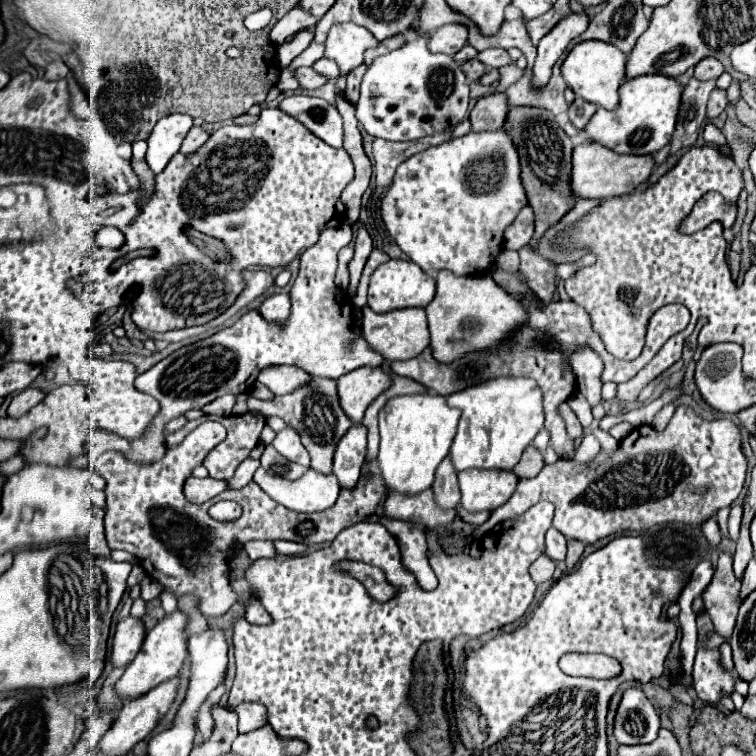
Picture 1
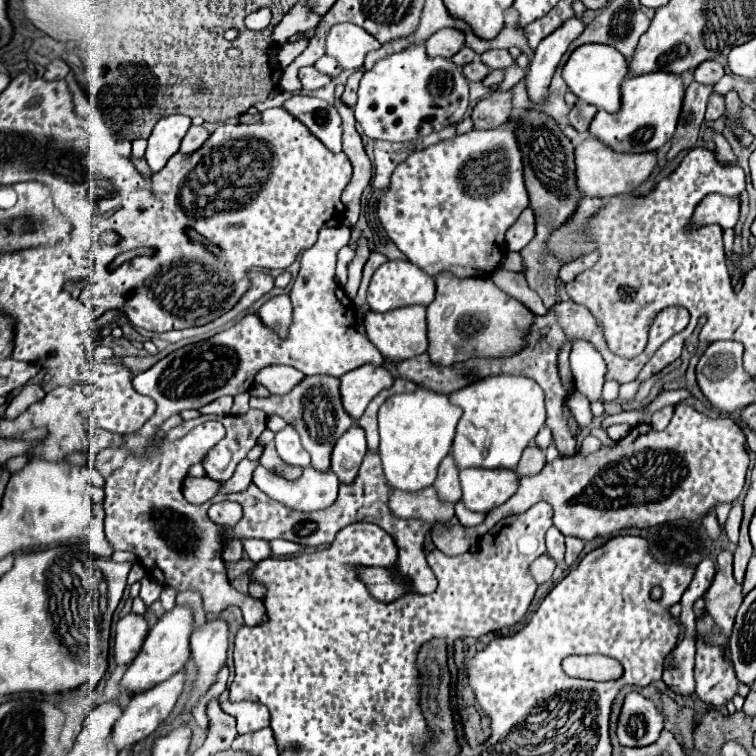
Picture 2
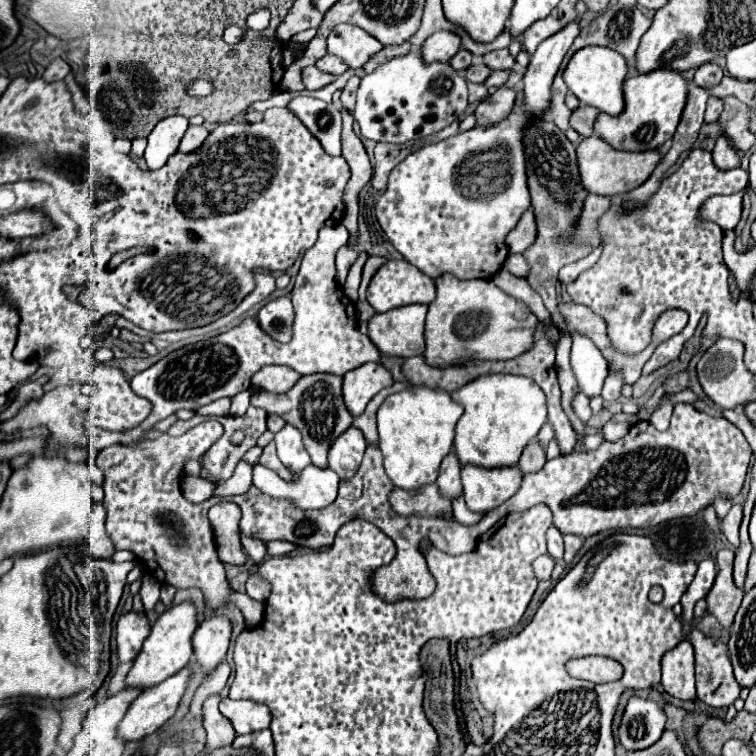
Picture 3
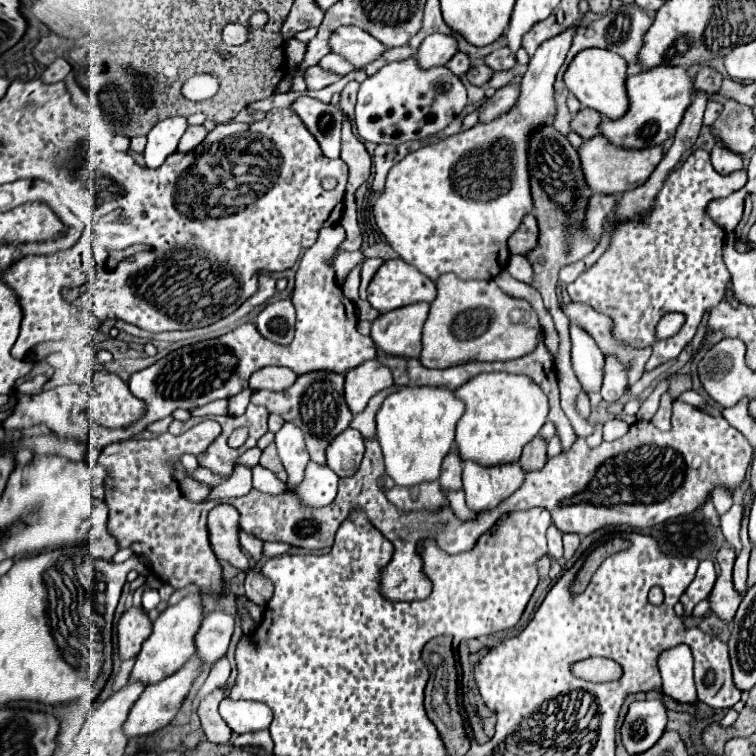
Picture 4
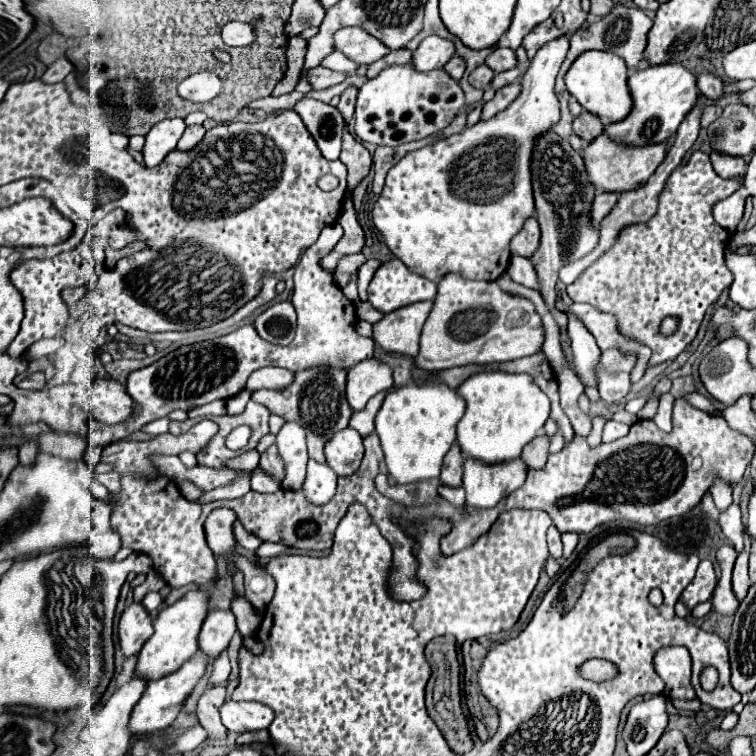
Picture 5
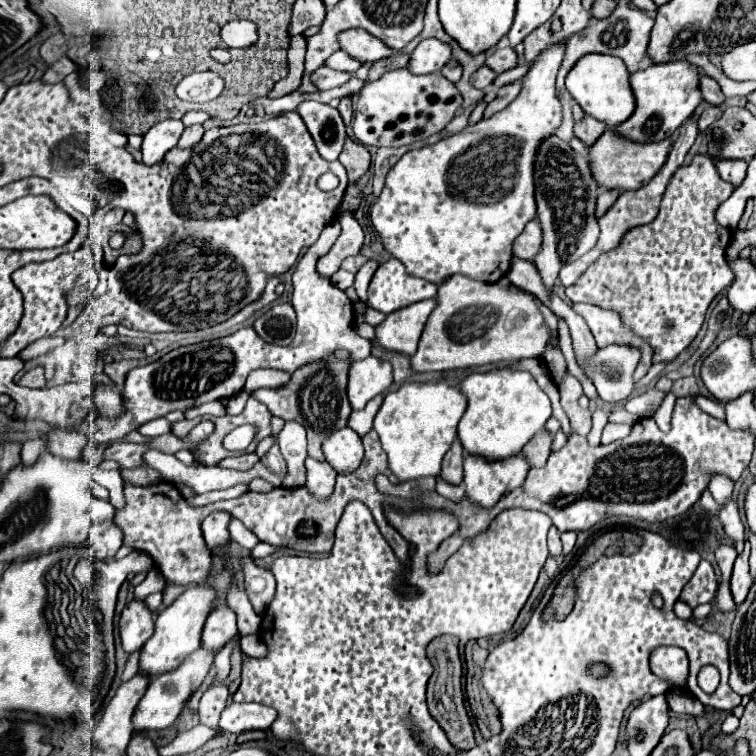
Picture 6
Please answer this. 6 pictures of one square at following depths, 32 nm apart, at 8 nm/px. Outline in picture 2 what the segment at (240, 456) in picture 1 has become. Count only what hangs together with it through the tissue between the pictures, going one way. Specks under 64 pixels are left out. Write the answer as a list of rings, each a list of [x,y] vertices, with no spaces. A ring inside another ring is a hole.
[[[248,410],[248,414],[242,414],[242,416],[200,416],[200,418],[196,418],[196,420],[188,420],[188,422],[184,422],[182,426],[170,430],[170,432],[166,434],[166,438],[168,438],[168,440],[180,440],[180,436],[188,434],[192,428],[196,428],[200,422],[206,422],[206,420],[220,420],[220,422],[224,424],[224,428],[226,428],[226,436],[224,436],[224,440],[220,440],[220,442],[206,454],[206,458],[202,460],[202,466],[206,468],[206,472],[208,472],[208,476],[210,476],[212,480],[226,482],[226,480],[232,478],[232,474],[234,474],[238,462],[244,460],[246,454],[256,446],[258,436],[260,436],[262,430],[266,428],[266,414],[260,412],[260,410]]]

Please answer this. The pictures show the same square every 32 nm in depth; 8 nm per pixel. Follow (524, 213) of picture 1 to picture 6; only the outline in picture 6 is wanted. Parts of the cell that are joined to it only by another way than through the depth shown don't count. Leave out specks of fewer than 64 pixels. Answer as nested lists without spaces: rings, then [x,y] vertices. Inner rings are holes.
[[[530,220],[524,228],[524,232],[516,238],[516,244],[512,246],[514,256],[524,258],[524,260],[532,260],[534,254],[538,254],[542,244],[542,230],[540,230],[540,222],[538,220]]]

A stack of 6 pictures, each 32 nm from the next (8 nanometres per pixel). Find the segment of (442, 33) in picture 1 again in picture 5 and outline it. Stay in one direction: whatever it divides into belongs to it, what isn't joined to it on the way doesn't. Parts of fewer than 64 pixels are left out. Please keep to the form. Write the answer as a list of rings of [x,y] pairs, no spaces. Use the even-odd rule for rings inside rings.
[[[428,36],[422,44],[414,50],[412,62],[414,68],[420,72],[428,72],[434,68],[442,68],[454,56],[454,42],[440,36]]]

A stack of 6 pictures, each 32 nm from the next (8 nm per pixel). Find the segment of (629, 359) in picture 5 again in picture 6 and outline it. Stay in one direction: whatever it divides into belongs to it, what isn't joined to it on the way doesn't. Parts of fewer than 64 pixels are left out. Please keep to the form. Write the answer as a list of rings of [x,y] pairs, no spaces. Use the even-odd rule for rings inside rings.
[[[606,346],[596,352],[586,368],[604,402],[622,402],[634,388],[632,372],[640,360],[640,352],[628,346]]]

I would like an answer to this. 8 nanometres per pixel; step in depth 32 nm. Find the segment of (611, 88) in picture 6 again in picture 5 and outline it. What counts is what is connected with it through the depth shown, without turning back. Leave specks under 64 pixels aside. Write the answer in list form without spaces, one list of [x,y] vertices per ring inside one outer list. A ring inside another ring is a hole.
[[[582,52],[570,66],[570,70],[566,72],[564,80],[566,80],[566,88],[568,92],[582,104],[584,110],[598,114],[600,118],[610,118],[604,122],[618,122],[622,118],[626,118],[626,114],[632,108],[632,100],[630,100],[630,92],[628,92],[628,72],[626,72],[626,64],[624,60],[620,60],[620,56],[612,54],[612,52]]]

